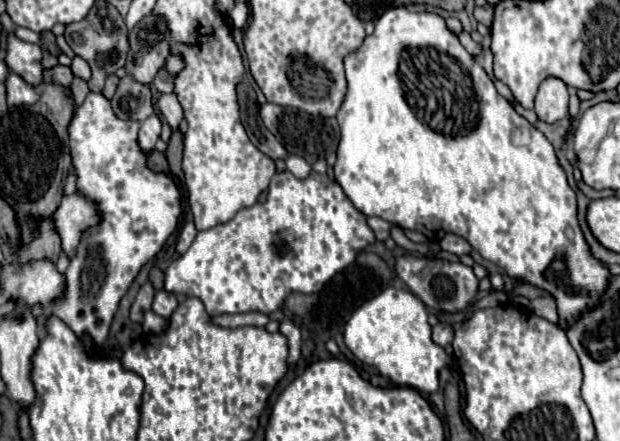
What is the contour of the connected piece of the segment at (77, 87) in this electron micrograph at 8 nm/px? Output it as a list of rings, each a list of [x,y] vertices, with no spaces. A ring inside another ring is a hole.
[[[74,77],[70,89],[74,99],[74,108],[77,108],[79,105],[81,105],[81,103],[83,103],[86,96],[90,92],[87,81]]]

